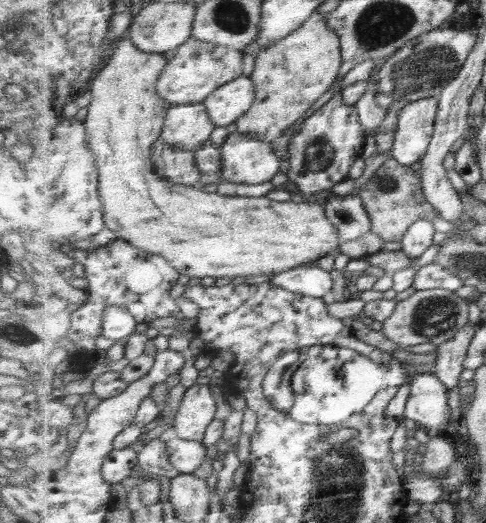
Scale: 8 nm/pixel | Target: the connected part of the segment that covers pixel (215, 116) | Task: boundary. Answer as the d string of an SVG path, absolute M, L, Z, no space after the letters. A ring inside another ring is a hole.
M242 75L208 97L204 103L217 127L227 127L241 121L257 101L257 89L250 75Z

